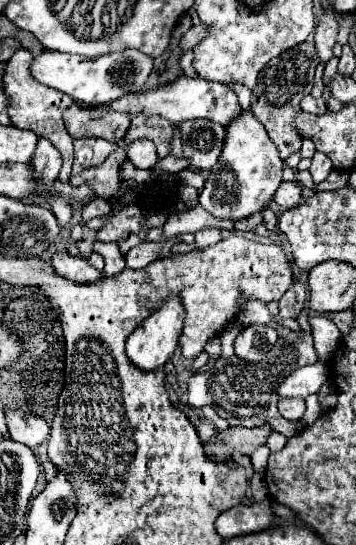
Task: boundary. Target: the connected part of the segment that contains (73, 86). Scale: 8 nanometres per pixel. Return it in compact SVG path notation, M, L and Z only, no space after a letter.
M128 49L122 53L110 53L110 55L96 57L96 59L86 59L86 57L58 53L58 51L44 51L32 59L30 75L46 87L58 89L76 101L96 107L96 105L110 103L126 93L142 91L152 67L154 67L154 59L134 49Z

